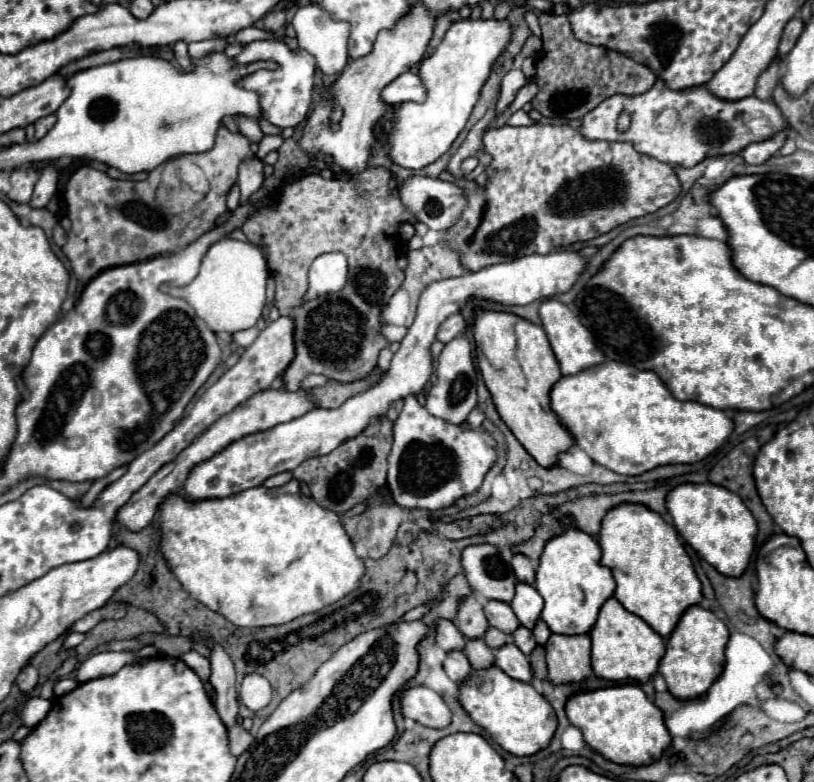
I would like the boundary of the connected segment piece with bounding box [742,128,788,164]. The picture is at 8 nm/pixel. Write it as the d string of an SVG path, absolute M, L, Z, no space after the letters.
M786 128L786 134L776 134L776 136L768 138L768 140L750 144L748 148L742 150L742 158L748 164L762 164L762 162L766 162L770 156L774 156L782 148L786 138L788 138L788 128Z

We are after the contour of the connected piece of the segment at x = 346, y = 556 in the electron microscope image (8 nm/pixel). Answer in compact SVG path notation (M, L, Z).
M290 480L284 486L278 488L266 488L266 486L256 486L256 488L248 488L242 490L238 494L226 496L226 498L208 498L208 500L188 500L182 492L174 492L168 498L164 498L164 502L158 506L158 516L156 522L160 526L162 532L162 540L160 540L160 550L166 558L166 564L170 568L170 572L178 578L178 582L182 584L182 588L196 598L198 602L202 602L204 606L208 606L214 612L220 612L226 620L230 620L234 626L276 626L276 624L286 624L298 616L316 612L320 608L324 608L326 604L332 604L336 600L340 600L342 596L350 594L356 586L358 580L362 578L364 572L364 564L362 560L354 554L354 546L350 542L350 538L346 536L346 530L342 528L340 516L322 508L320 504L316 504L310 496L300 494L300 484L296 480Z

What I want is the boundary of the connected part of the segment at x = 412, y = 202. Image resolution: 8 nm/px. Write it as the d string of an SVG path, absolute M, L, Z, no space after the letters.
M410 176L408 180L400 182L398 194L406 210L410 210L418 222L424 222L430 230L440 230L440 232L448 230L460 218L466 206L462 188L458 188L452 182L442 182L438 178L428 178L428 176Z

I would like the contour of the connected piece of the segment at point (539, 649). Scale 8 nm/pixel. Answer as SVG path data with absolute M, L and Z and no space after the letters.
M536 646L530 654L528 654L528 660L530 660L530 666L532 666L532 672L538 680L546 680L548 672L546 672L546 658L544 658L544 646Z

